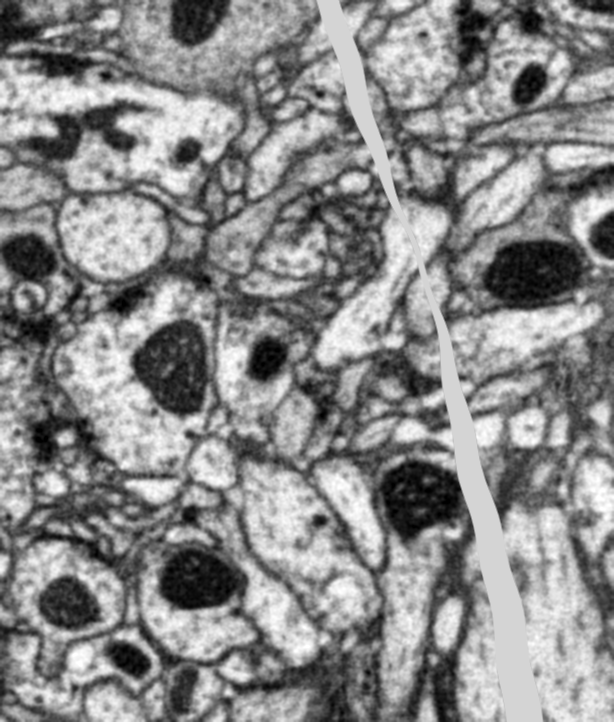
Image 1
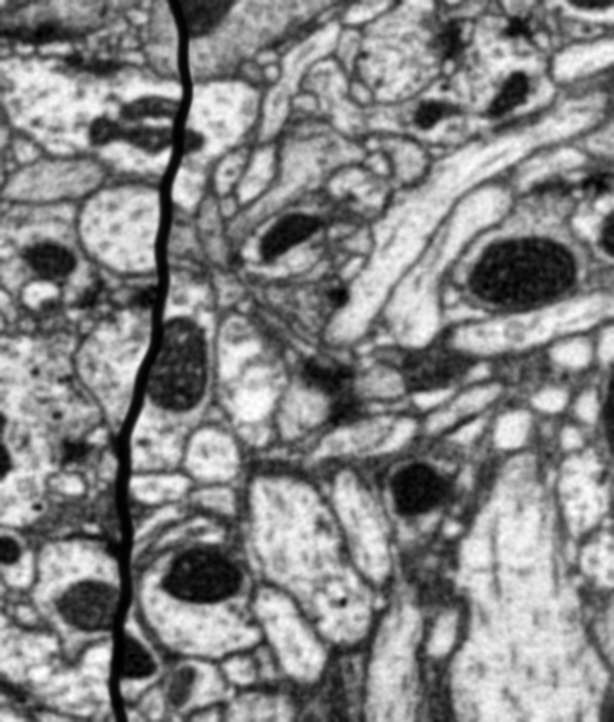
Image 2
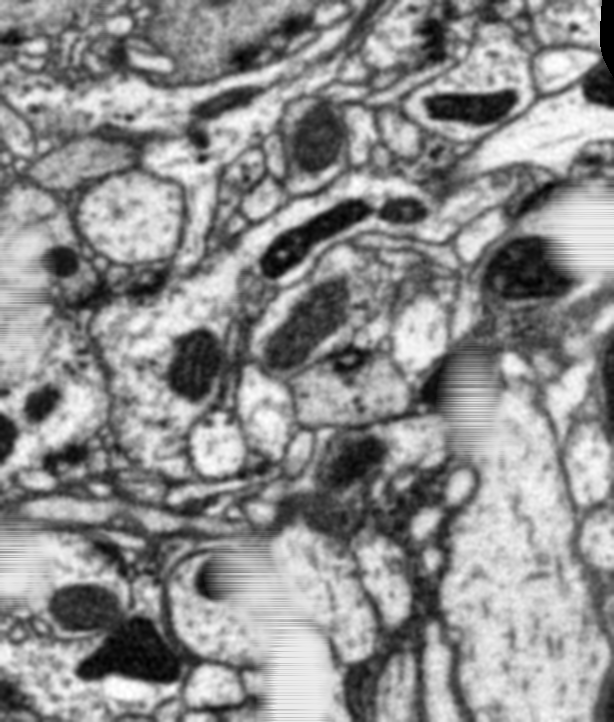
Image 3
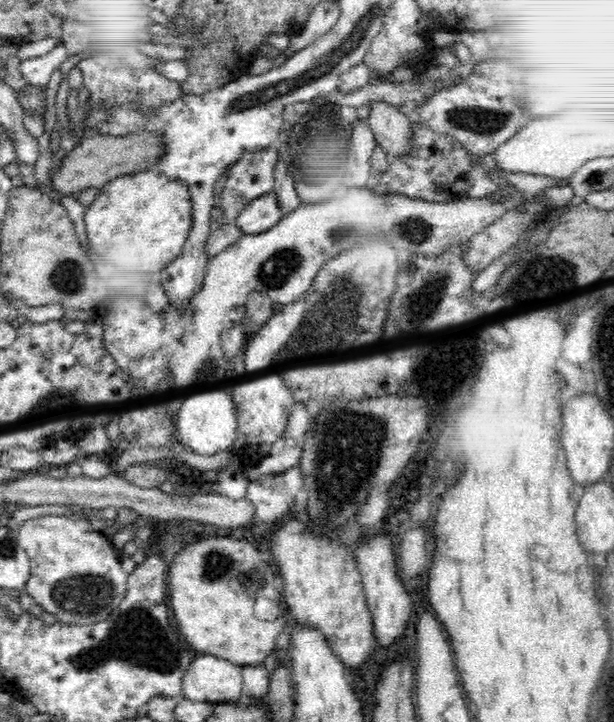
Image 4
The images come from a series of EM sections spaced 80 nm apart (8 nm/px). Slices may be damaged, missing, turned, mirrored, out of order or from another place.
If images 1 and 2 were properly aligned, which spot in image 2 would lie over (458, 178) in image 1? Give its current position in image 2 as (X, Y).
(447, 179)

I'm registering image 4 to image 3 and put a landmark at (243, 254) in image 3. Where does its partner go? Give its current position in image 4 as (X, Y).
(245, 262)

